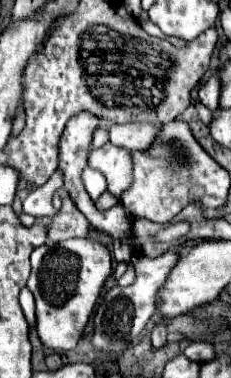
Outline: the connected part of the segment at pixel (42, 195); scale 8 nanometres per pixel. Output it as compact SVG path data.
M56 169L52 173L50 181L46 181L42 187L36 187L34 191L28 193L28 197L22 203L24 213L30 213L34 217L40 217L46 213L58 213L58 209L54 209L54 205L52 205L52 197L58 189L62 189L62 173L58 173L58 169Z

